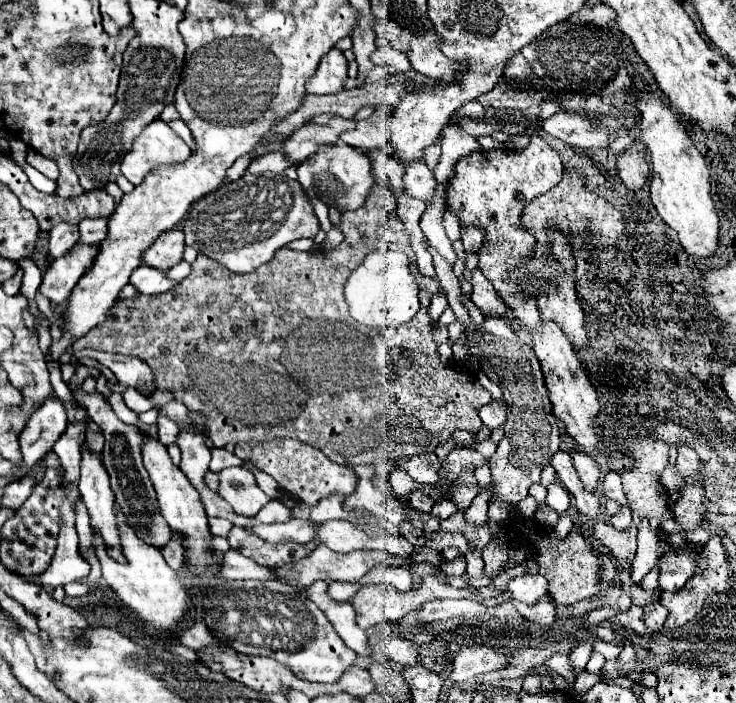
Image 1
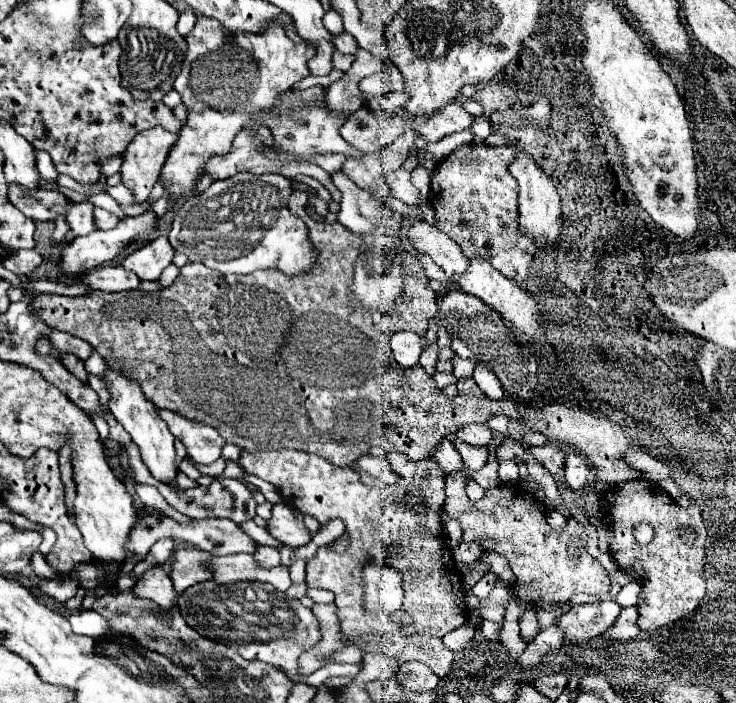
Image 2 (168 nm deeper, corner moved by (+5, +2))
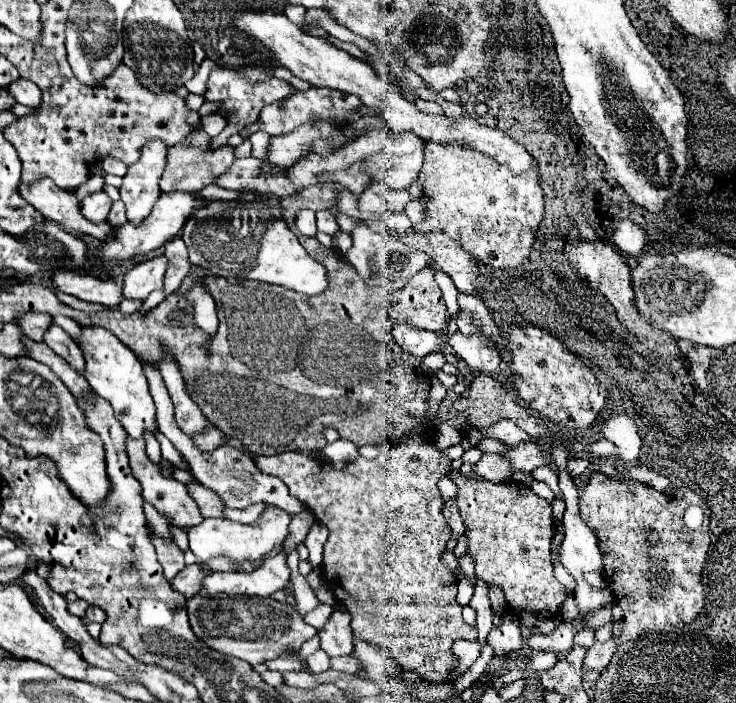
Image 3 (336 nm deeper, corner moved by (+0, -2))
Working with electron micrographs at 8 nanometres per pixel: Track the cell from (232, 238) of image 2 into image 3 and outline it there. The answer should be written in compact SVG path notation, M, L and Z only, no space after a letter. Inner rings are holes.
M239 194L237 200L221 200L211 198L205 206L197 208L195 214L185 222L181 230L181 238L189 250L189 262L193 266L201 266L207 276L225 276L225 278L251 278L257 282L279 284L291 288L301 294L321 294L327 288L327 270L321 262L313 260L307 250L299 244L295 234L289 230L287 222L281 216L283 204L281 198L273 194Z

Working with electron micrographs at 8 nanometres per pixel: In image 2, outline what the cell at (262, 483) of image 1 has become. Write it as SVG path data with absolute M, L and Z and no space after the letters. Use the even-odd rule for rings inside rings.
M188 457L190 462L196 466L196 468L203 474L203 475L210 475L210 476L220 476L222 474L222 470L224 470L224 462L222 460L216 460L216 462L212 462L212 464L208 464L208 466L199 465L195 463L190 457Z

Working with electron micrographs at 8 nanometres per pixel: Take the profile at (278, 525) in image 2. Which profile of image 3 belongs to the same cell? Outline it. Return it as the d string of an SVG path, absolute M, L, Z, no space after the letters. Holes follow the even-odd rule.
M267 505L263 514L257 518L255 524L237 524L231 520L219 520L219 518L205 518L199 526L193 526L189 532L189 548L197 556L197 560L209 560L211 556L229 556L231 560L259 560L261 556L269 554L271 550L283 546L289 535L289 524L291 524L291 514L285 510L279 510L275 506ZM213 528L217 530L217 536L211 536ZM221 528L221 534L219 534Z

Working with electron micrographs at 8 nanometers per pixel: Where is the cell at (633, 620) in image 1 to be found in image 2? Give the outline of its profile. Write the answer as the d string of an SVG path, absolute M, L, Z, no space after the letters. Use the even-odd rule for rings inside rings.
M614 600L572 606L566 614L556 620L556 626L564 632L568 642L586 642L606 632L620 614L620 606Z

